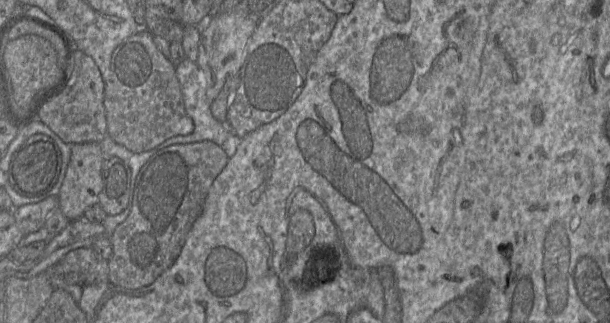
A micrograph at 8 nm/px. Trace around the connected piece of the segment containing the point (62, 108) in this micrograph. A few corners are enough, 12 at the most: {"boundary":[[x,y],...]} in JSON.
{"boundary":[[76,47],[65,90],[38,119],[68,144],[107,134],[105,82]]}

